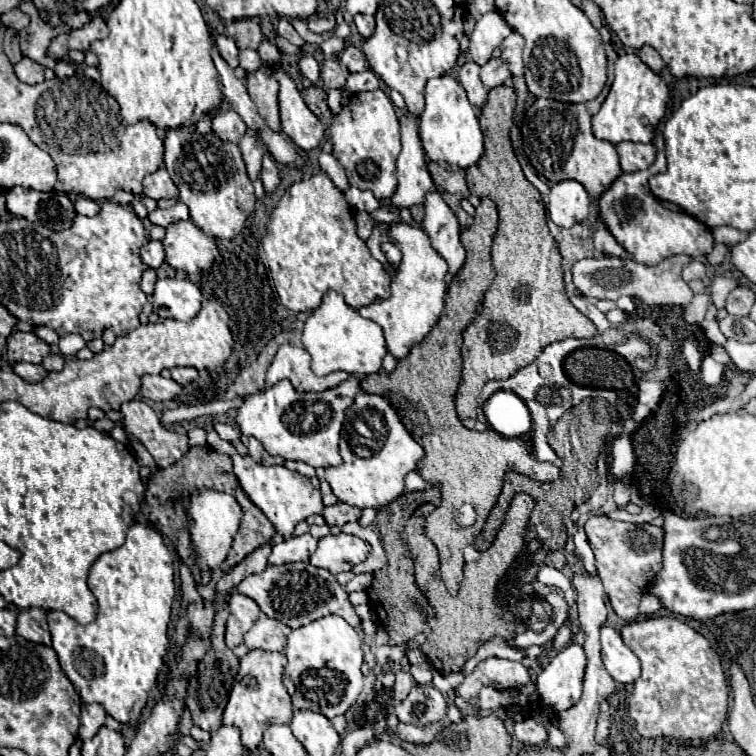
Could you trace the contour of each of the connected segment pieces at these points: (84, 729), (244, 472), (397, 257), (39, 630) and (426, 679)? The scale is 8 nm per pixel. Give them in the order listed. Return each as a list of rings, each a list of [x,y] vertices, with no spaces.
[[[91,703],[91,705],[81,705],[80,727],[78,737],[87,741],[89,737],[93,737],[97,733],[97,729],[103,727],[105,723],[105,709],[99,703]]]
[[[215,431],[207,433],[207,445],[211,449],[217,449],[217,453],[227,453],[233,459],[233,467],[235,467],[235,475],[237,481],[241,485],[241,489],[245,491],[245,495],[267,515],[267,519],[273,523],[275,531],[281,537],[291,537],[293,529],[299,521],[305,521],[309,515],[313,513],[321,513],[323,511],[323,501],[321,501],[321,493],[319,489],[313,489],[309,479],[299,475],[297,471],[289,471],[287,467],[265,467],[261,463],[255,463],[251,457],[241,457],[235,447],[227,441],[223,441]]]
[[[391,241],[383,243],[383,245],[381,245],[381,251],[385,253],[385,257],[387,257],[389,263],[393,263],[395,267],[399,265],[399,261],[401,261],[401,251],[399,251],[399,247],[397,247],[395,243],[391,243]]]
[[[25,609],[19,611],[17,617],[17,635],[35,641],[35,643],[43,643],[43,645],[51,645],[51,635],[47,629],[47,619],[45,619],[45,611],[43,609]]]
[[[427,661],[419,663],[419,665],[413,665],[411,667],[411,675],[417,683],[423,683],[423,685],[429,685],[431,683],[431,665]]]

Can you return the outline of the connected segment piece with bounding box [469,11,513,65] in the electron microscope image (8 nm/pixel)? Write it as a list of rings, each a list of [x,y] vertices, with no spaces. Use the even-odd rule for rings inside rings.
[[[497,11],[485,13],[477,21],[475,31],[469,37],[469,55],[471,55],[471,59],[477,65],[485,65],[491,59],[495,47],[499,47],[501,41],[511,31],[513,29],[507,25],[507,21],[501,17],[501,13],[497,13]]]

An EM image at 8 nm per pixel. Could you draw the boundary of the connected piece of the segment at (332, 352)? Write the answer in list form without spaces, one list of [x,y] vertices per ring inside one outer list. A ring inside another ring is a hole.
[[[327,291],[323,295],[321,305],[305,321],[303,347],[309,351],[311,369],[319,377],[329,375],[333,371],[371,375],[371,373],[377,373],[381,369],[381,361],[387,355],[383,329],[375,321],[361,317],[335,291]]]

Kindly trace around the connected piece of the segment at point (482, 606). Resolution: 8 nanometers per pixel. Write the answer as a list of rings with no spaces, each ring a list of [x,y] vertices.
[[[517,493],[507,509],[505,521],[497,533],[497,539],[493,541],[493,545],[481,552],[479,561],[475,563],[467,563],[465,565],[465,577],[461,583],[459,593],[453,597],[447,593],[441,575],[439,575],[439,559],[437,559],[437,549],[433,545],[433,541],[429,541],[425,537],[425,513],[431,513],[435,507],[431,503],[419,505],[415,509],[415,513],[411,515],[411,519],[405,525],[403,531],[403,539],[411,551],[411,557],[415,561],[415,579],[419,589],[425,593],[425,597],[429,599],[429,603],[435,609],[435,617],[437,617],[437,627],[431,629],[429,637],[427,637],[427,660],[437,671],[459,671],[463,667],[463,663],[475,655],[475,651],[479,649],[479,645],[483,645],[485,641],[493,639],[493,637],[501,637],[501,639],[511,639],[517,631],[519,631],[519,623],[509,623],[501,617],[501,613],[497,613],[497,601],[495,601],[495,589],[499,579],[505,575],[505,571],[511,567],[511,563],[515,561],[515,557],[519,555],[519,551],[525,545],[525,529],[527,529],[527,521],[529,515],[533,511],[535,503],[527,493]]]

